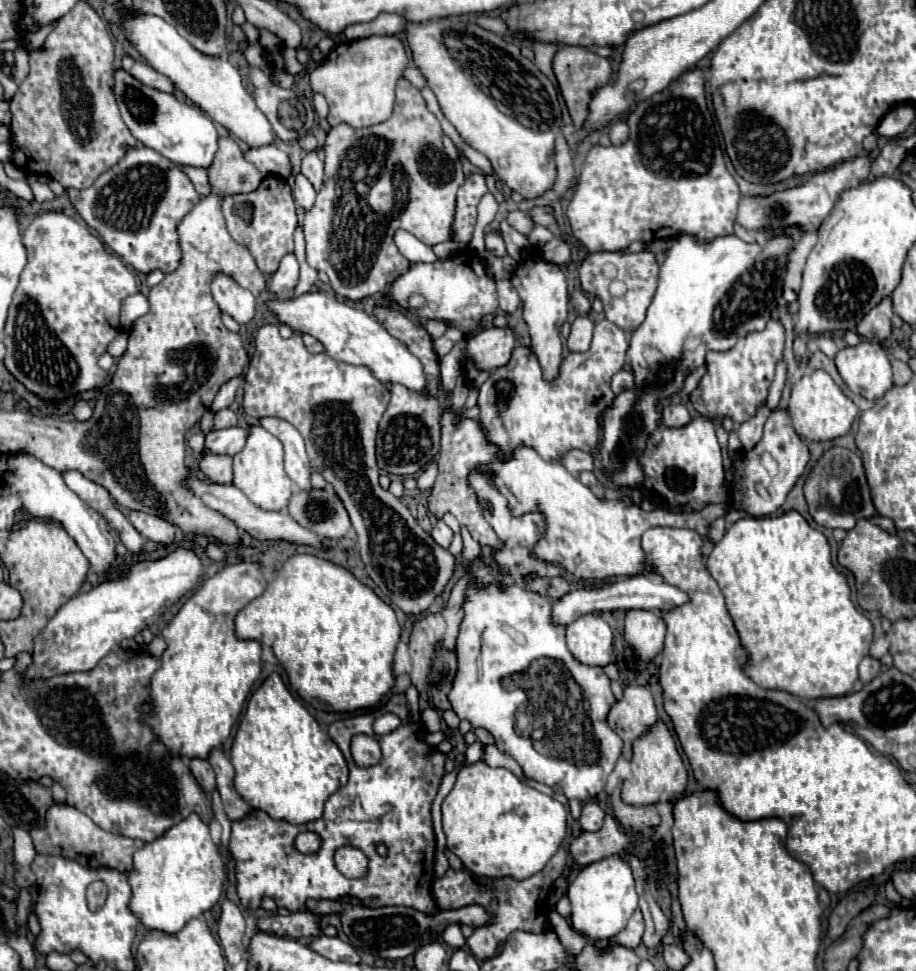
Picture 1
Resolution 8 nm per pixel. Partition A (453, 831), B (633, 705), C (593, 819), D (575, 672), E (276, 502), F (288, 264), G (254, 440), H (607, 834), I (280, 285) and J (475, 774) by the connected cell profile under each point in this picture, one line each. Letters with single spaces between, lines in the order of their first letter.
A J
B
C
D
E G
F I
H

